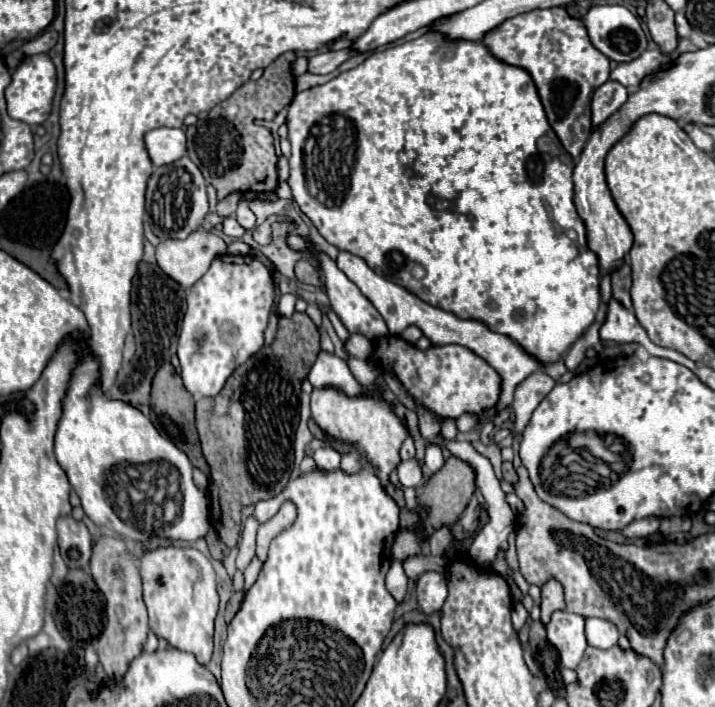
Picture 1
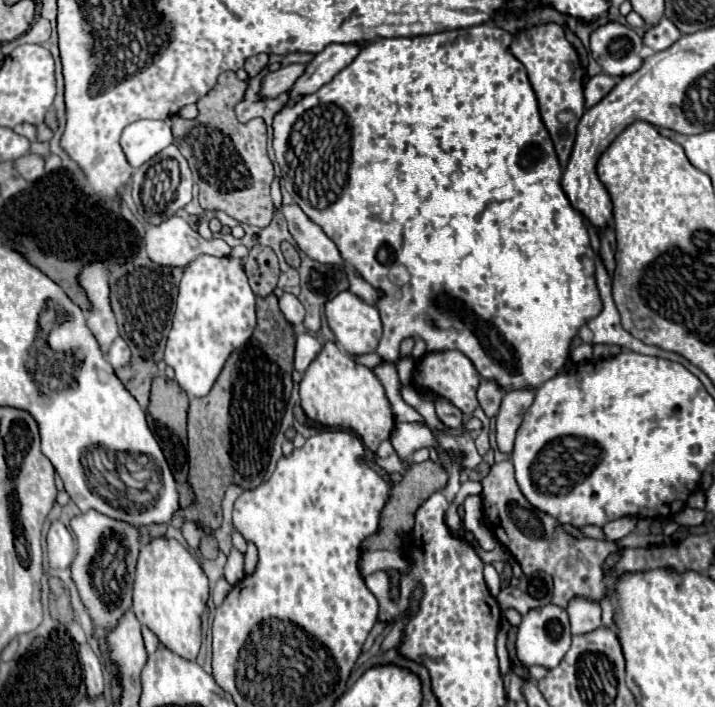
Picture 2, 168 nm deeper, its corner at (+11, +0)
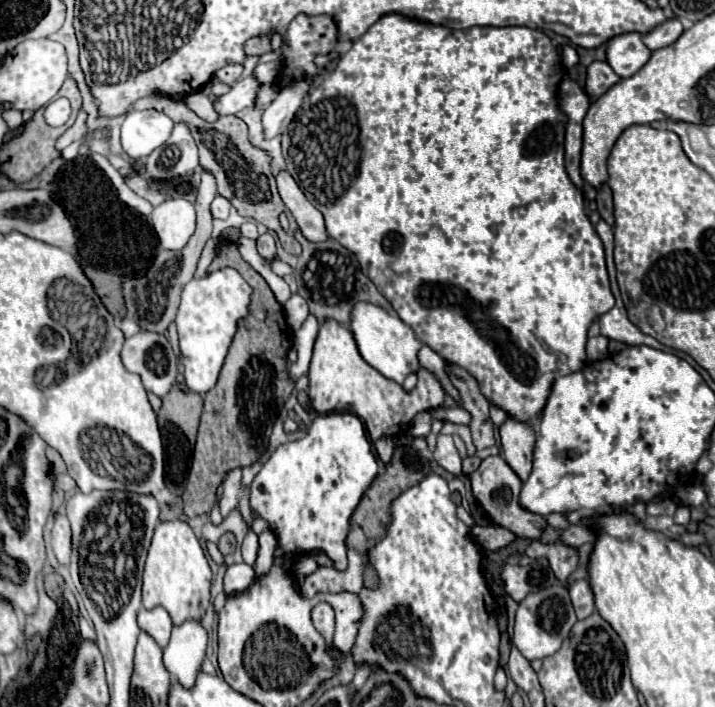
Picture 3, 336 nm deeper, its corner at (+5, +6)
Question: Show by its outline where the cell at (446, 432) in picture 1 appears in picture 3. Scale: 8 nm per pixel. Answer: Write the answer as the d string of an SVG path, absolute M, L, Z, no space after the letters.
M357 301L349 315L349 331L357 341L361 357L387 379L403 383L411 371L419 369L417 353L421 349L421 341L415 339L413 329L405 325L395 313L369 301Z

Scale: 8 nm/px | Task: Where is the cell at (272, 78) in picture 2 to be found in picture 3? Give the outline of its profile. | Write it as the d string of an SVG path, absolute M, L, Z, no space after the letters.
M245 77L241 81L237 81L231 91L219 99L215 99L211 93L209 93L209 87L211 85L205 85L201 91L213 101L213 107L219 115L235 115L237 111L245 109L245 107L255 107L255 99L259 95L259 89L261 89L261 81L257 77Z

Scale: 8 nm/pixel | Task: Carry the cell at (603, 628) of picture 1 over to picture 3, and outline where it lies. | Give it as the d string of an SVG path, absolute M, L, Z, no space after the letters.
M585 579L575 581L575 583L569 587L569 595L571 595L573 607L575 607L577 619L589 617L589 615L595 611L595 597L593 597L593 589L591 589L589 581L585 581Z

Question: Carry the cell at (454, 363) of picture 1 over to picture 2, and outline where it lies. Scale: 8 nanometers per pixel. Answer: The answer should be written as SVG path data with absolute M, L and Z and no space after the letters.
M437 351L437 353L427 353L415 367L413 375L413 385L415 387L425 387L427 391L435 393L437 397L443 397L457 405L465 415L473 413L477 403L477 387L479 387L481 377L477 375L473 363L461 355L461 351Z

